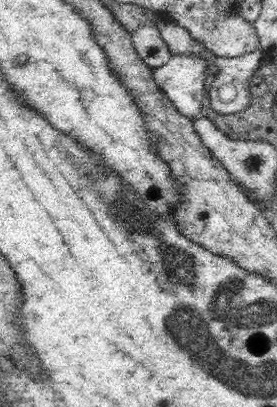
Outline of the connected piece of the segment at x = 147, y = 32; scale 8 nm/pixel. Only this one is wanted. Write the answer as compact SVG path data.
M143 22L131 32L131 41L140 59L152 68L164 66L172 56L168 45L154 24Z

